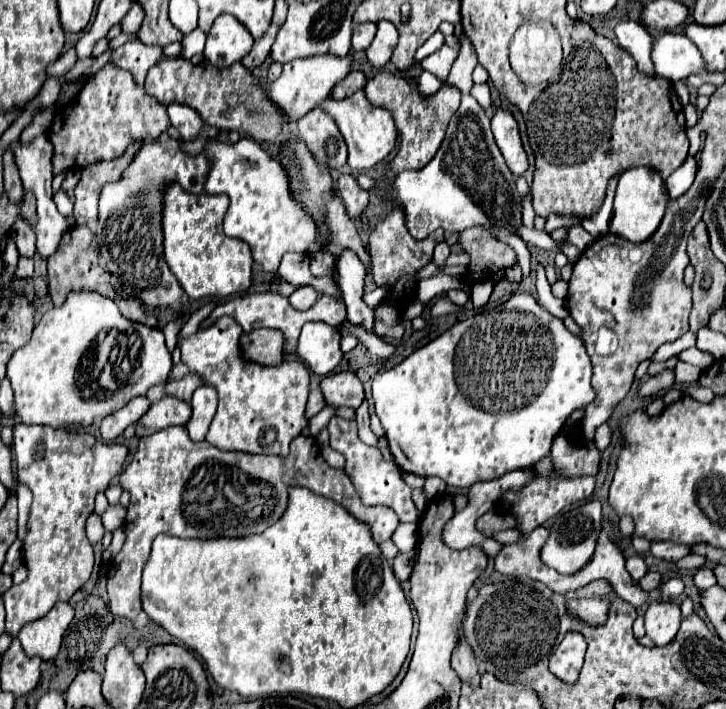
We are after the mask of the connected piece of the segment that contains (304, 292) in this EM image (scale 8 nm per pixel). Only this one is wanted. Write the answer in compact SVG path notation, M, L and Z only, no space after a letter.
M301 287L289 297L289 303L295 309L309 309L315 303L315 299L317 299L317 291L313 287Z

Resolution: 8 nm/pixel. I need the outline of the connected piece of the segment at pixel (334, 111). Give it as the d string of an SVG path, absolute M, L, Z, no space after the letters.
M357 91L351 97L341 99L341 101L327 97L319 107L335 119L341 135L345 137L345 143L349 147L349 161L347 161L347 165L351 169L357 169L357 171L359 169L371 169L373 165L383 161L389 155L389 151L395 147L397 129L395 129L391 113L385 111L385 109L379 109L379 107L373 107L367 101L365 91Z

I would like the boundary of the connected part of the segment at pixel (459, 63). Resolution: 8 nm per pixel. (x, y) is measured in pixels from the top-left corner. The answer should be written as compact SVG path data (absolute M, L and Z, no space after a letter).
M467 37L461 39L461 51L451 67L451 73L447 77L447 83L457 87L461 93L469 93L471 87L473 87L473 81L471 81L471 73L477 65L477 55L473 51L473 45L469 43Z

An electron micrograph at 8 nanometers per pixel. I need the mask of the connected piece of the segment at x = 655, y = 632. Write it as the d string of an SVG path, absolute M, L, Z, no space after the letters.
M651 603L645 613L645 629L655 645L667 645L681 625L681 609L675 603Z

